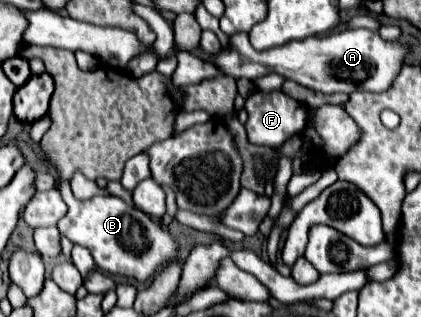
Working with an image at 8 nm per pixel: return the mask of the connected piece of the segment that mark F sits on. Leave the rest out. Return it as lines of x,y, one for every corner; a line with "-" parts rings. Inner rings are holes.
255,90
247,98
245,108
249,112
249,120
245,124
245,130
247,130
249,142
253,142
253,144
279,148
287,138
291,138
293,134
299,134
299,132
303,132
307,128
307,120
309,120
307,106
303,106
301,102
285,96
281,90
275,90
275,92

